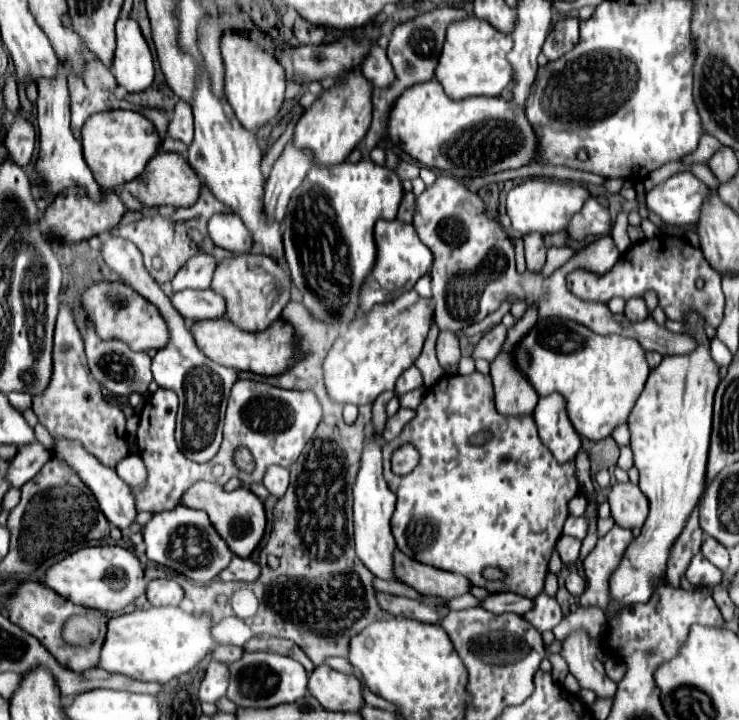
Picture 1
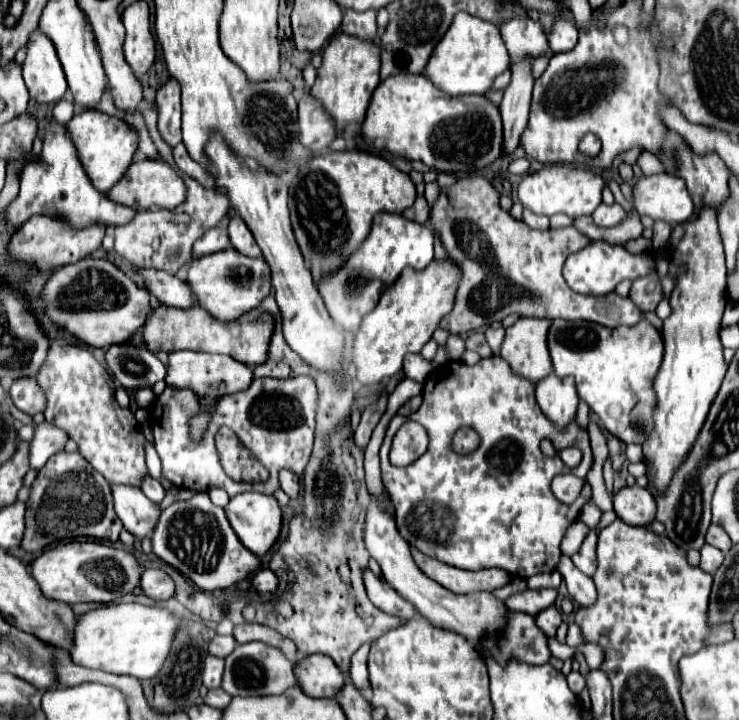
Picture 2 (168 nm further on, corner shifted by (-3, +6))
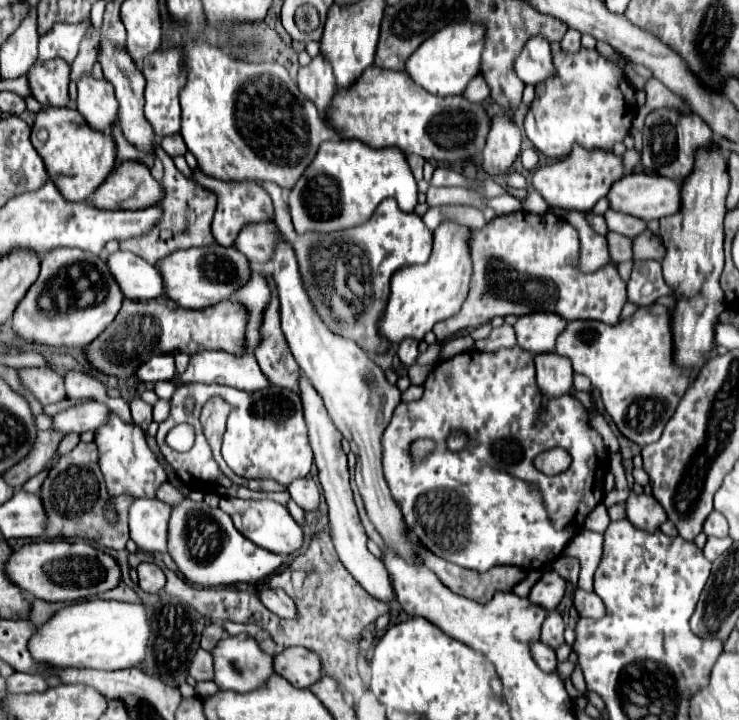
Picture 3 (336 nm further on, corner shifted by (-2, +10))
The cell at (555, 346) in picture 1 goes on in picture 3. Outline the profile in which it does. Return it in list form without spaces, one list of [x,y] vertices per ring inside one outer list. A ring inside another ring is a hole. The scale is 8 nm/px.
[[[662,304],[638,308],[616,326],[596,320],[574,320],[558,336],[556,352],[572,360],[574,372],[590,378],[592,386],[600,390],[604,408],[618,430],[638,446],[656,442],[662,436],[666,422],[692,382],[674,366],[670,310]]]

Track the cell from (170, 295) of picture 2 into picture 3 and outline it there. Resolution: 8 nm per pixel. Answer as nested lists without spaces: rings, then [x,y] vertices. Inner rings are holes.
[[[114,252],[106,258],[110,274],[118,280],[118,288],[130,300],[148,300],[164,294],[164,282],[156,266],[130,252]]]

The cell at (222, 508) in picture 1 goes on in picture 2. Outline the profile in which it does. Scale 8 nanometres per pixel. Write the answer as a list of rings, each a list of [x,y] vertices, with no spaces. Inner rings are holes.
[[[241,492],[229,500],[225,514],[243,546],[257,556],[263,556],[279,536],[281,506],[273,496]]]

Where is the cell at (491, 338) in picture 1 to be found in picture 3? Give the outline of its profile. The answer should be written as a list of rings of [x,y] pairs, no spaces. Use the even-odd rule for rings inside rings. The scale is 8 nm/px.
[[[508,324],[492,328],[490,336],[478,342],[478,350],[482,352],[494,352],[498,348],[514,348],[514,346],[516,346],[516,334],[514,328]]]

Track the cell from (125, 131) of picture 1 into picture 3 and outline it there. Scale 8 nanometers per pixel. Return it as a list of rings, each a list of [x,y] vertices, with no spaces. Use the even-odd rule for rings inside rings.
[[[42,108],[34,118],[30,140],[44,160],[46,170],[50,168],[50,180],[62,190],[66,200],[90,200],[116,166],[114,140],[94,132],[74,108]]]

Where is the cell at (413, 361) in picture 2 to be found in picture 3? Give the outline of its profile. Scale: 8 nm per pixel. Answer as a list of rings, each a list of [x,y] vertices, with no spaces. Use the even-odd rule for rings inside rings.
[[[404,338],[398,346],[398,356],[406,366],[412,366],[418,356],[418,342],[414,342],[414,338]]]

